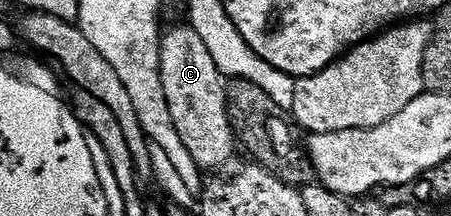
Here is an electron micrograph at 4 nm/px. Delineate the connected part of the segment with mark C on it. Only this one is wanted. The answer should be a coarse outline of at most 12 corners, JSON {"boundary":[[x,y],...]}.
{"boundary":[[165,29],[158,50],[164,112],[203,170],[236,141],[227,81],[204,38]]}

